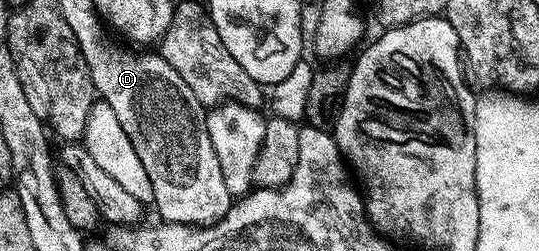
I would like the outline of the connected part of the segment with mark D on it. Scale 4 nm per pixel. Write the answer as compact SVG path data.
M98 33L92 34L87 41L85 38L81 46L97 96L116 111L120 125L124 127L128 139L132 139L132 147L136 147L136 155L140 155L140 163L144 163L144 171L148 171L148 179L152 179L152 205L158 208L162 216L159 218L171 226L213 225L220 220L229 211L232 198L224 183L224 175L220 173L220 159L216 157L212 139L208 139L207 110L200 99L157 52L133 53L130 49L121 49L105 41Z

